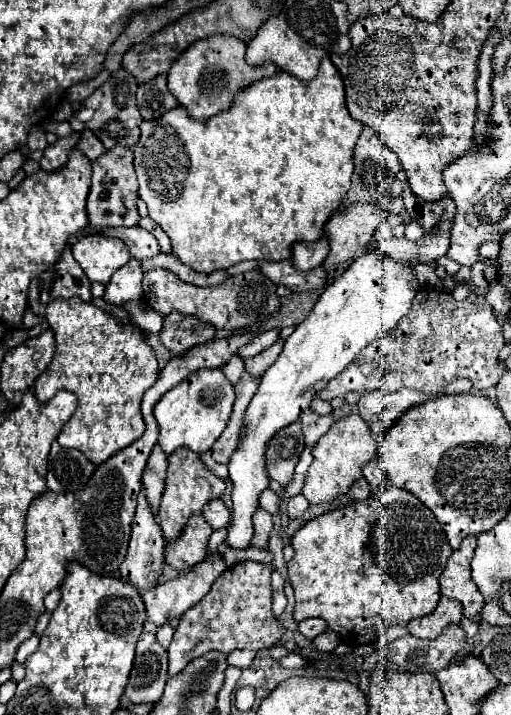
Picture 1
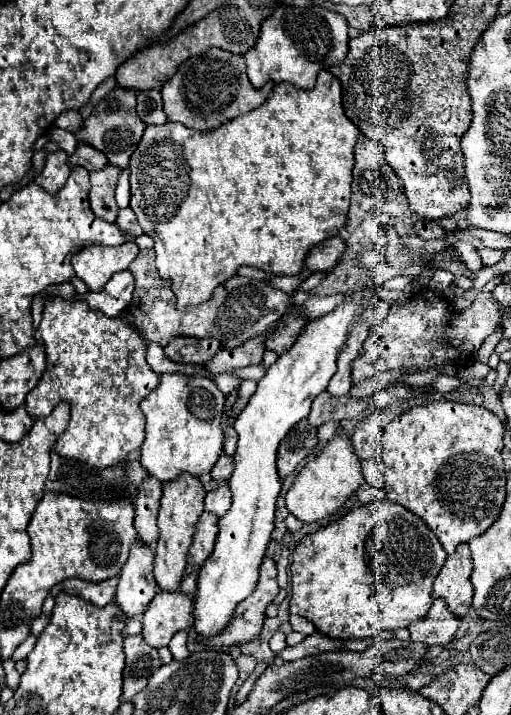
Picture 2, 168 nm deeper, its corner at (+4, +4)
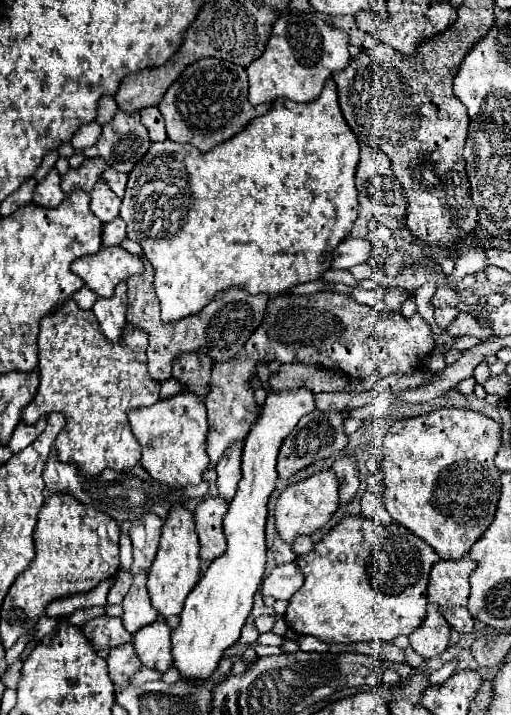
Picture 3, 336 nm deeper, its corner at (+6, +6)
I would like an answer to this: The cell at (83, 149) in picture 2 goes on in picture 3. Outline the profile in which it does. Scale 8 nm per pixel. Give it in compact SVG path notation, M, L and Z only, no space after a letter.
M85 159L85 163L79 169L69 169L62 176L61 188L65 191L65 195L69 195L75 187L83 189L83 191L91 191L93 185L99 181L101 171L105 171L107 163L103 159Z

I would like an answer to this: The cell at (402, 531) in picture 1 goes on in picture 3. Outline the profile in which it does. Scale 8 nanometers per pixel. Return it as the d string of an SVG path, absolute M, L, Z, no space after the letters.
M343 517L337 527L315 543L315 551L297 557L297 565L305 573L305 583L289 599L283 619L297 635L313 635L327 645L361 641L391 643L399 635L411 635L425 619L429 571L437 561L439 555L399 523L381 527L367 517Z

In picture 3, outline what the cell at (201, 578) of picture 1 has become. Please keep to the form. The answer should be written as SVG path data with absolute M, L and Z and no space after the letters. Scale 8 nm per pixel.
M155 621L153 625L145 625L141 631L137 631L137 635L133 635L133 647L135 647L135 653L141 661L143 667L149 667L149 669L155 669L159 673L165 673L171 665L171 629L165 621Z

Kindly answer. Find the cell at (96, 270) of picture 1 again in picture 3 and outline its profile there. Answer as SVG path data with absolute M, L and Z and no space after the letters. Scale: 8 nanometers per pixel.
M103 247L95 255L77 259L71 269L99 297L111 297L117 283L145 271L141 257L127 253L123 247Z

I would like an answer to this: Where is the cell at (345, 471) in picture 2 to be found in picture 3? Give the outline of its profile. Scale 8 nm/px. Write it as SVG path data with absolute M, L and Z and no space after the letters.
M321 471L301 483L293 483L279 495L277 505L275 505L277 535L287 545L291 545L295 541L293 537L311 535L313 531L321 529L331 519L331 515L337 511L337 507L339 507L339 485L337 485L333 471Z

